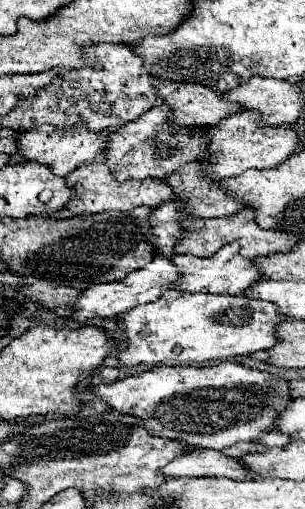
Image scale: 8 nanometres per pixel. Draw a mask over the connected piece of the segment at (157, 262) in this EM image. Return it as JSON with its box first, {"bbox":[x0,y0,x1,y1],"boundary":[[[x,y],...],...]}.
{"bbox":[73,253,183,321],"boundary":[[[161,253],[155,255],[155,259],[151,263],[147,263],[147,267],[133,271],[131,275],[127,275],[123,281],[115,281],[115,283],[97,283],[91,285],[89,289],[85,289],[85,293],[79,297],[79,301],[73,307],[73,319],[75,321],[87,321],[93,317],[113,317],[113,315],[121,315],[137,305],[143,303],[151,303],[155,299],[161,297],[161,289],[169,289],[169,287],[177,287],[179,279],[183,277],[183,273],[179,273],[179,269],[173,265],[171,259],[163,257]]]}

